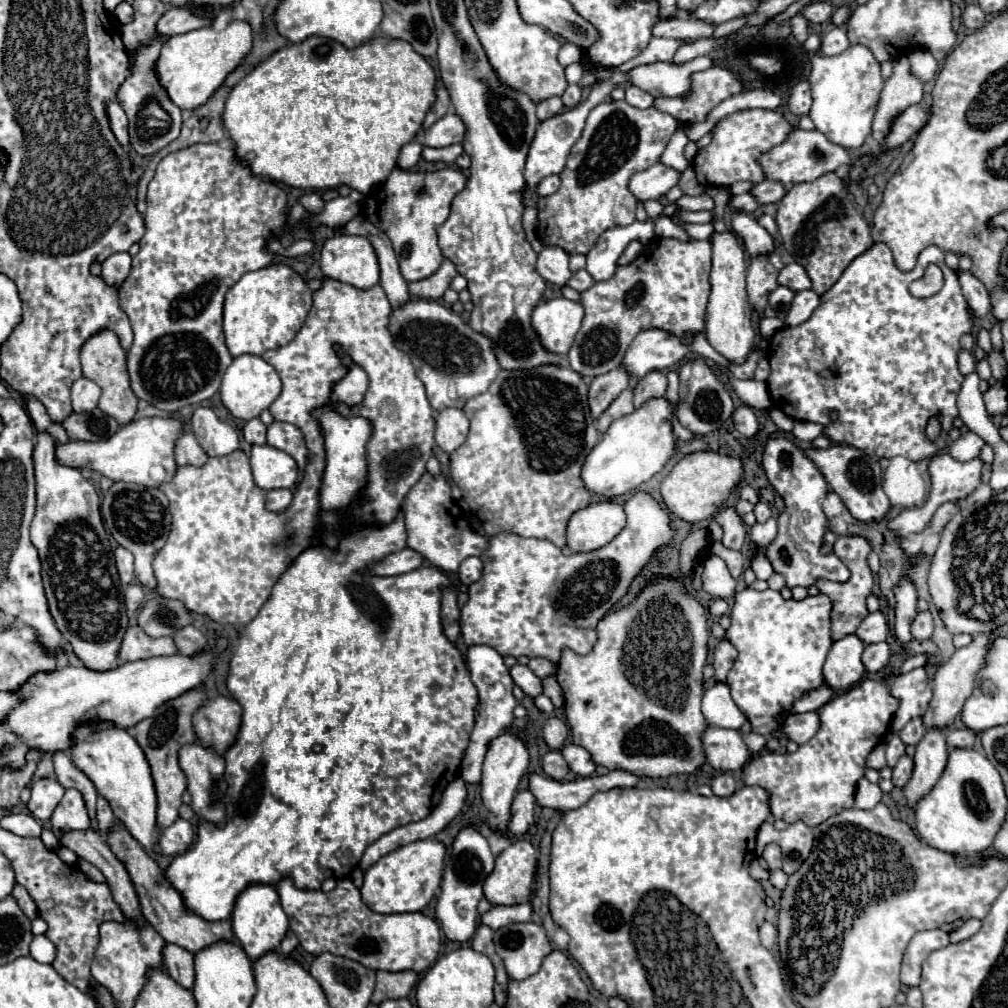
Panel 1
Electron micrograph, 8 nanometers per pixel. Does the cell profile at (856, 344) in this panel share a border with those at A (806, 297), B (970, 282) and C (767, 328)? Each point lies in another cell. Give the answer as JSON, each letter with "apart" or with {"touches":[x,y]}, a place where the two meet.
{"A":{"touches":[808,317]},"B":{"touches":[963,294]},"C":{"touches":[776,331]}}

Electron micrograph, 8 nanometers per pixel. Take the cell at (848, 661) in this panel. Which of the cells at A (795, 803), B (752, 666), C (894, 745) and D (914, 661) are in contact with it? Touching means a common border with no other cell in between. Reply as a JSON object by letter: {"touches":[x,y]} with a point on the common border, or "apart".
{"A":{"touches":[848,689]},"B":{"touches":[824,663]},"C":"apart","D":"apart"}

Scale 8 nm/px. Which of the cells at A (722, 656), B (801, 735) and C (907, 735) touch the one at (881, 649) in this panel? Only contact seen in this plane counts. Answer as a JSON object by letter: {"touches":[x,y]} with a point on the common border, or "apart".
{"A":"apart","B":"apart","C":"apart"}

